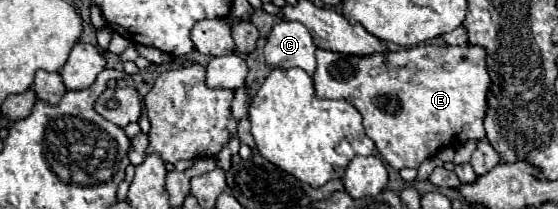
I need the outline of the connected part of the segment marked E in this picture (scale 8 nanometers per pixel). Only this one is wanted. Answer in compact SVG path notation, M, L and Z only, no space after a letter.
M425 45L387 55L377 53L371 57L343 57L333 51L317 49L317 71L313 75L315 95L319 99L343 97L349 101L363 115L365 133L375 143L381 159L393 169L417 169L425 159L433 157L439 147L445 147L445 143L455 143L455 137L459 137L455 125L483 125L483 115L487 111L487 91L491 87L483 55L483 47L471 45Z

